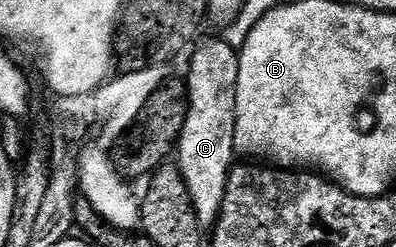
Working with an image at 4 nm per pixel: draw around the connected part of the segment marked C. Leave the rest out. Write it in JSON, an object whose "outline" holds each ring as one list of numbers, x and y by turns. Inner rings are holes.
{"outline":[[216,37,201,38,193,46,188,75,186,74,188,113,176,154,180,174,186,181,196,216,200,225,206,229,215,226,217,217,220,216,228,173,236,157,233,143,240,57,239,52,222,37]]}

